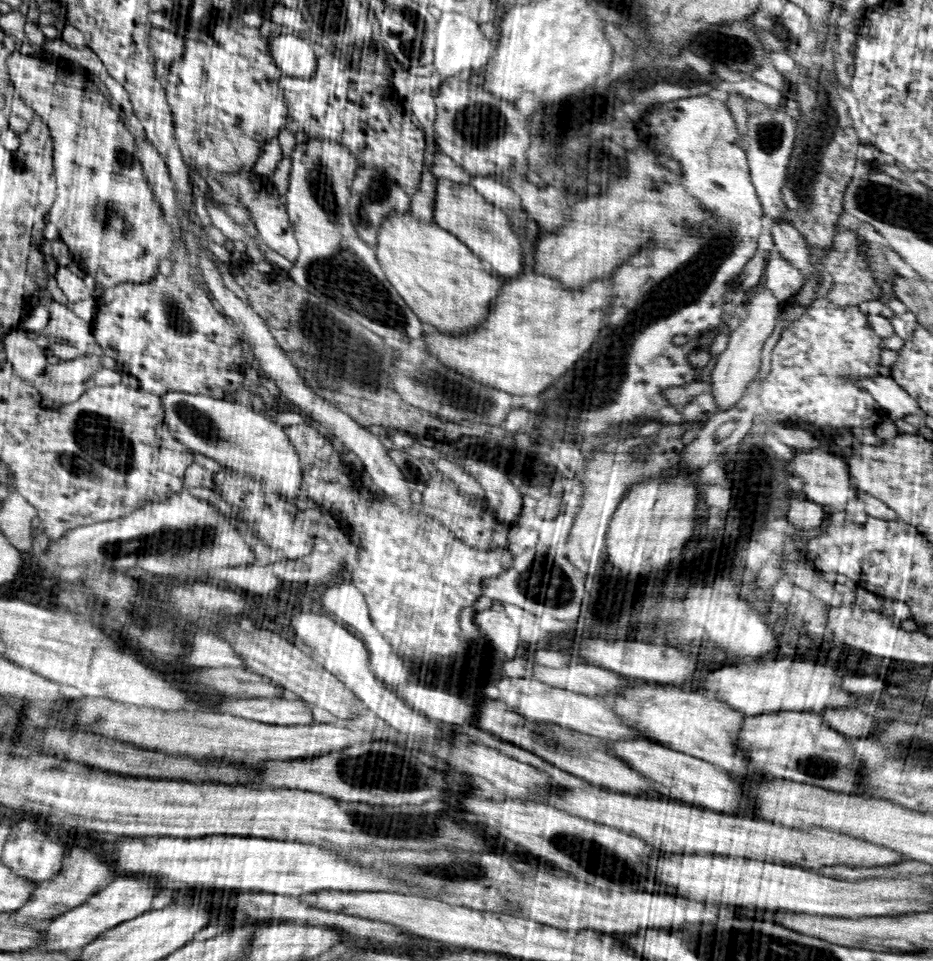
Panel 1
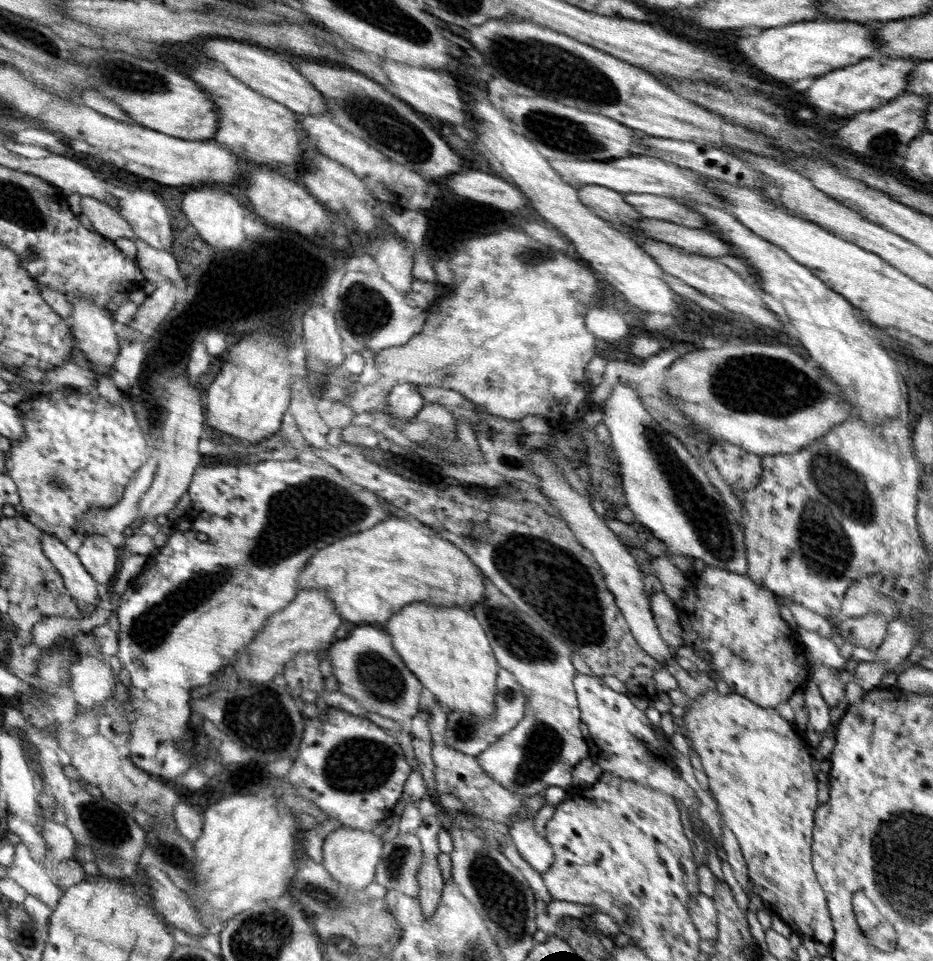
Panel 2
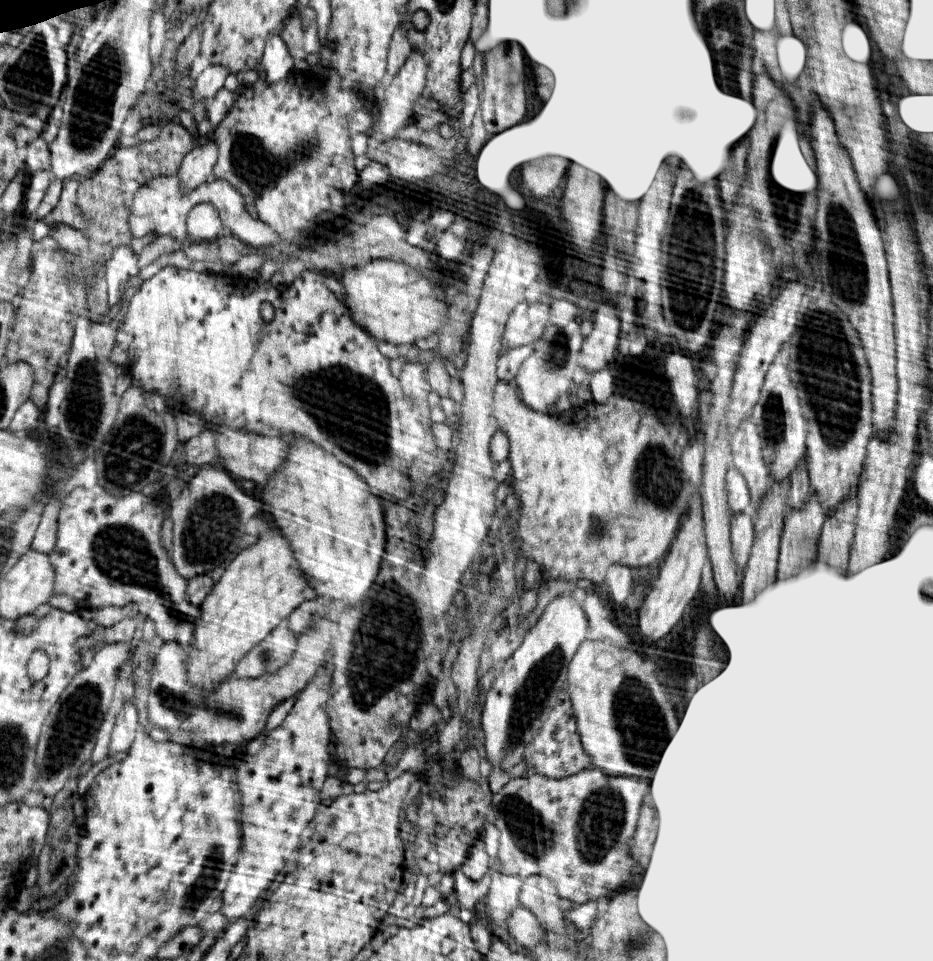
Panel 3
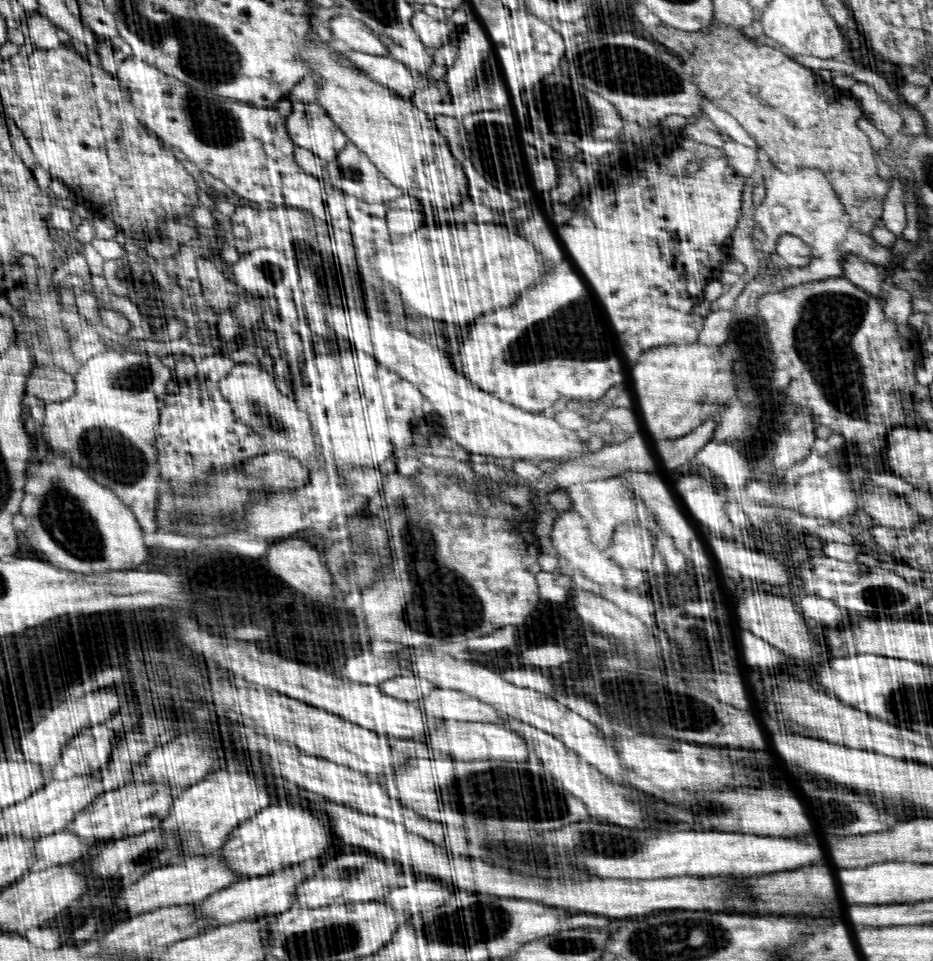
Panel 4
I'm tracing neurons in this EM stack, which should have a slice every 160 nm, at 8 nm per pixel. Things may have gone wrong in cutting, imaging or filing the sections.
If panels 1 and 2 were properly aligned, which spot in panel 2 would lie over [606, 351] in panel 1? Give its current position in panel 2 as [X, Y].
[283, 549]

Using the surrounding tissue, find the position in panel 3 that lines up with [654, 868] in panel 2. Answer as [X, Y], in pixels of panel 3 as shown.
[178, 861]

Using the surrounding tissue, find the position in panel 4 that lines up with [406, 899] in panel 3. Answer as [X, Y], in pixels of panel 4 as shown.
[81, 231]

